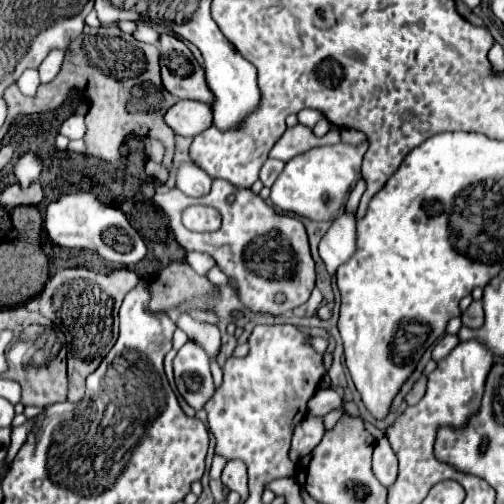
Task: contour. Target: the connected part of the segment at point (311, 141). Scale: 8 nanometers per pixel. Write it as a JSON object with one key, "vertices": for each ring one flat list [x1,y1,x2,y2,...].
{"vertices":[[296,124,294,128,288,128,282,138,274,144,270,158,288,162,298,154,308,152,310,148,316,148,321,145,334,145,341,142,339,130,330,130,324,137,314,136,314,132,302,124]]}

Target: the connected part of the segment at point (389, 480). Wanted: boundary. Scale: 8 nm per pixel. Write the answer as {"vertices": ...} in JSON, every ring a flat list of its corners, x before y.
{"vertices":[[386,438,376,440,376,448,374,448,374,460,372,460,372,468,374,474,378,476,378,480,384,486,394,484,396,476,398,476,398,458,394,454,394,450,390,448]]}

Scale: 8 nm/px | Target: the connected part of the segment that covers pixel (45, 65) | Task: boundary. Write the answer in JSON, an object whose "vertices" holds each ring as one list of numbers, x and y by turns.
{"vertices":[[50,50,48,58,38,66,40,80,42,82,50,82,58,74,58,70,62,66,62,60,64,60,64,52,62,50]]}

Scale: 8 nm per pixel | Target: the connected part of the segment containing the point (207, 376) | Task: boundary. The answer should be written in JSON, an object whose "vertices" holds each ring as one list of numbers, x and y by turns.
{"vertices":[[188,340,178,350,178,356,174,358,174,380,178,392,194,410,202,410,214,394,210,356,194,340]]}

